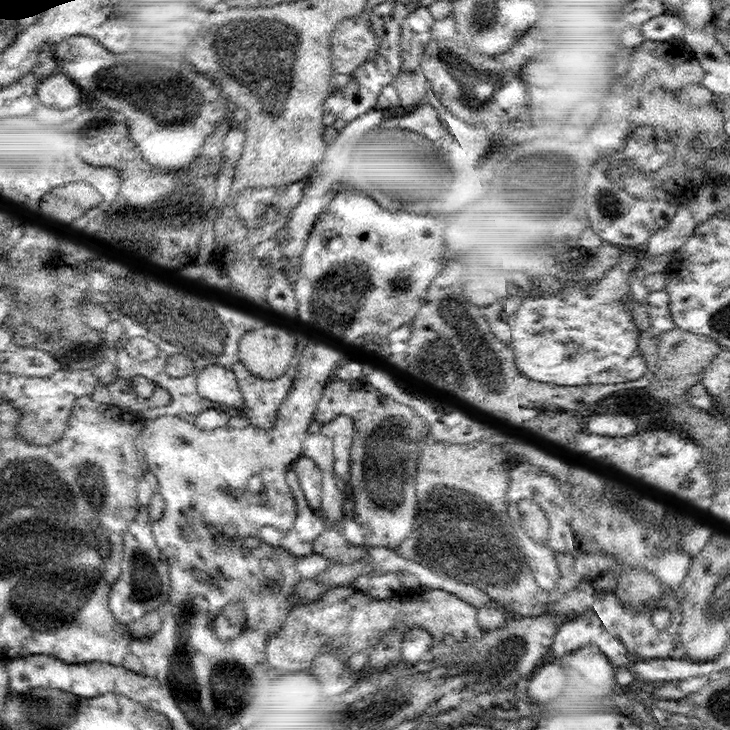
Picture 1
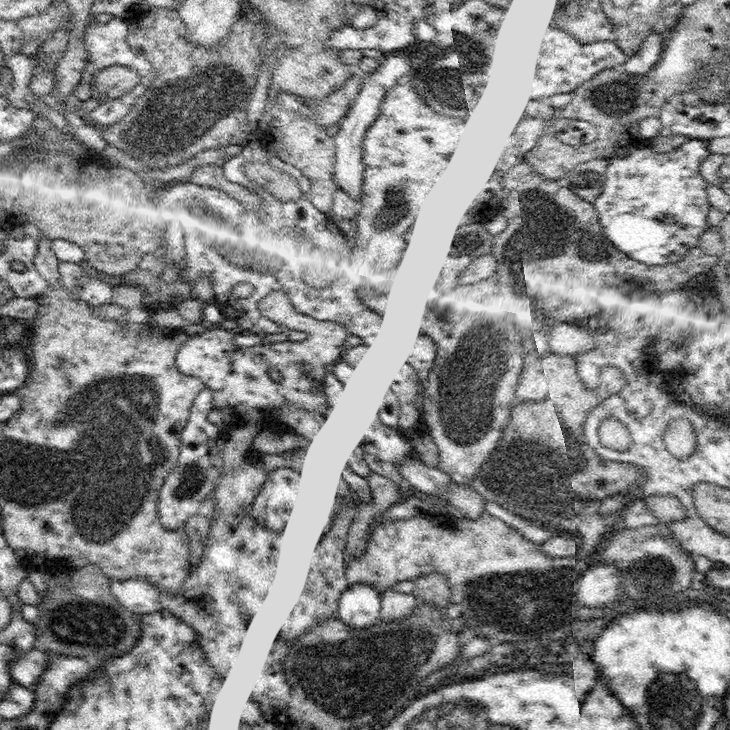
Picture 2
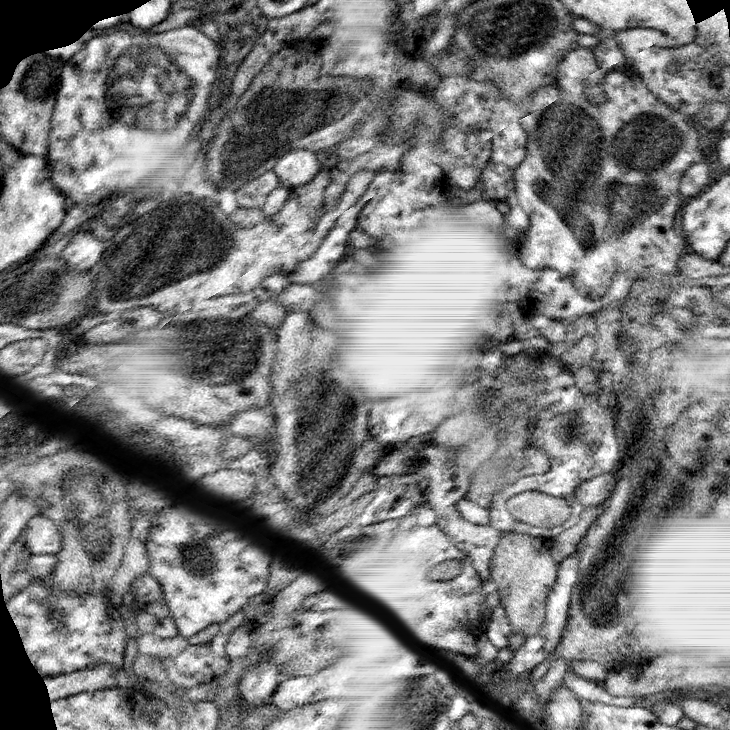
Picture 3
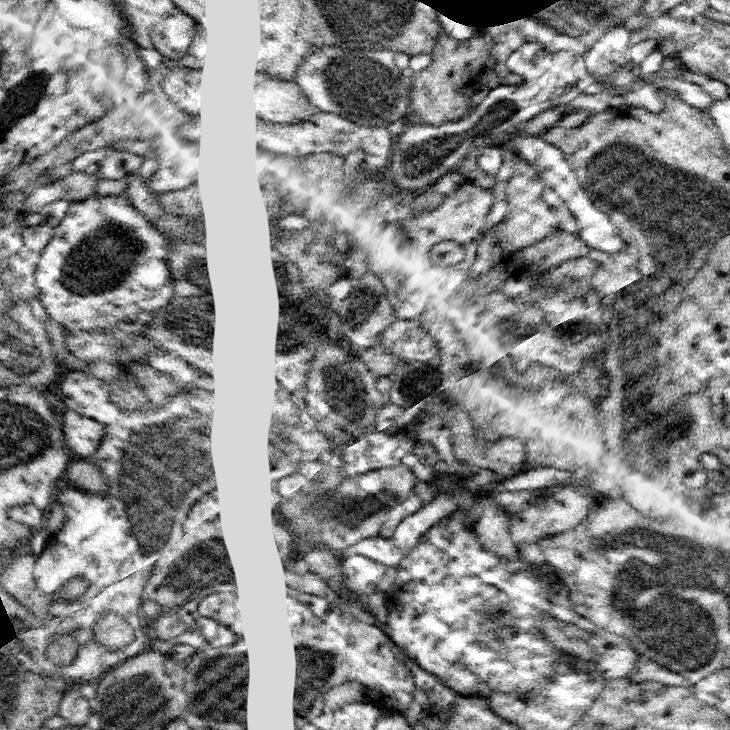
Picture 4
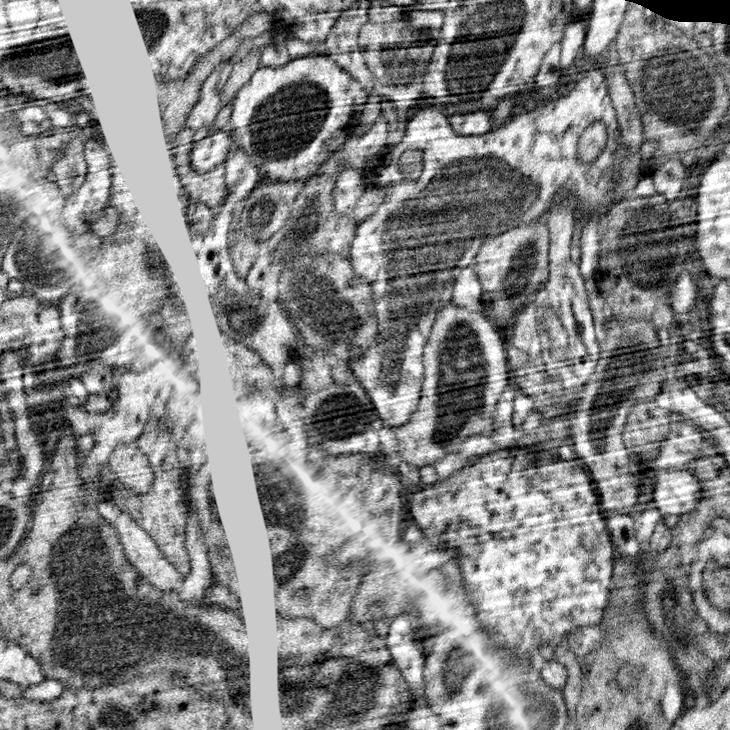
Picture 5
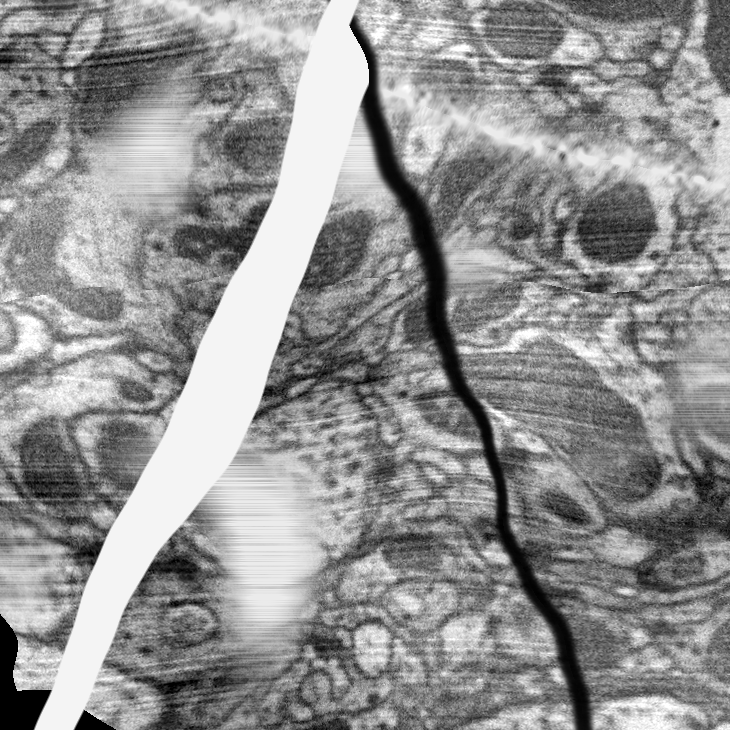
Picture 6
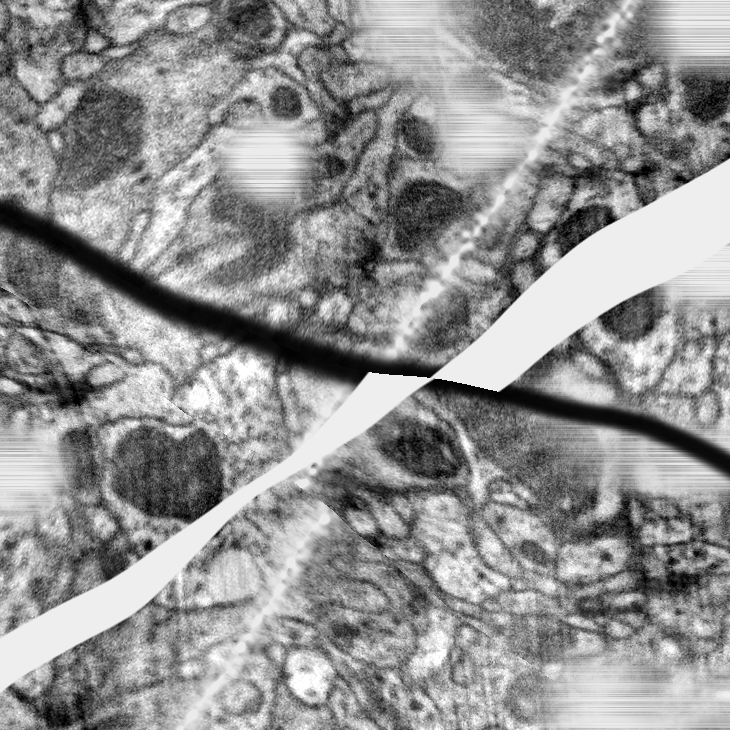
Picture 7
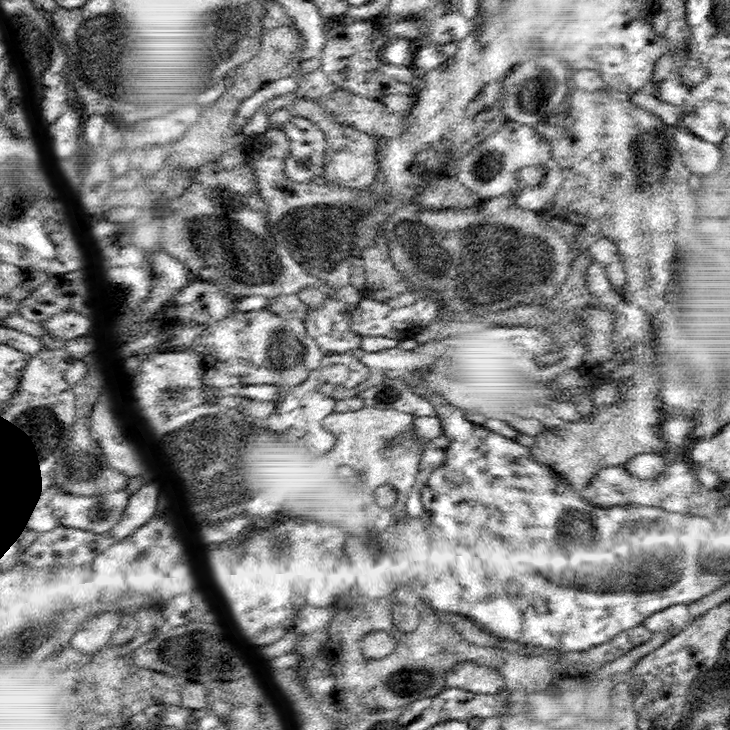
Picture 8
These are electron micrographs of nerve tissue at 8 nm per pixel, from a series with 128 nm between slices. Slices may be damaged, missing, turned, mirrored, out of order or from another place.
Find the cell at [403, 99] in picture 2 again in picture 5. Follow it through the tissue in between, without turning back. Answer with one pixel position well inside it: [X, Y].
[137, 398]

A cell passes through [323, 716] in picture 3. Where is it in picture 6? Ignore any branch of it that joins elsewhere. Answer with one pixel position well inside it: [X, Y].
[610, 71]

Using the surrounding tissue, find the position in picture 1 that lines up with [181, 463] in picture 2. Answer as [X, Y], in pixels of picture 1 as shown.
[133, 566]

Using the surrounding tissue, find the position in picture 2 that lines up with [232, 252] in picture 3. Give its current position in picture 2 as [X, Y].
[452, 572]

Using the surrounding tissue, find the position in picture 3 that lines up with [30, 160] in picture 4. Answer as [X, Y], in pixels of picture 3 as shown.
[137, 684]

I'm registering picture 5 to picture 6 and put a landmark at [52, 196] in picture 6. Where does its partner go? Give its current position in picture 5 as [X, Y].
[204, 704]

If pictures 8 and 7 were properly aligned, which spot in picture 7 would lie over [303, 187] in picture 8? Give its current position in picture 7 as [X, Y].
[427, 161]

